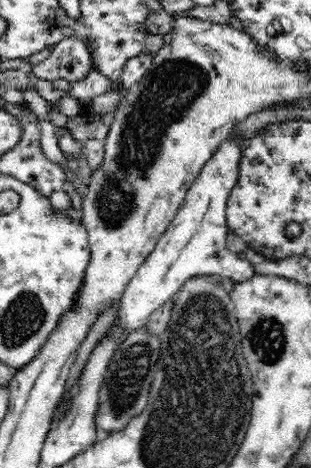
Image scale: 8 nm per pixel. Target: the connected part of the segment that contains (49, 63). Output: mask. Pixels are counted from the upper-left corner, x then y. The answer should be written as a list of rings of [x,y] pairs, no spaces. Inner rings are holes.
[[[69,36],[55,44],[48,58],[31,70],[37,79],[55,81],[62,78],[71,83],[82,80],[91,68],[92,59],[86,43],[80,37]]]

